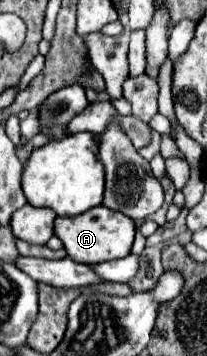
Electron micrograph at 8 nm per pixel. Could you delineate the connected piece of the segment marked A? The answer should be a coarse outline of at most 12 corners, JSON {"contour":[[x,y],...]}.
{"contour":[[95,206],[57,218],[55,236],[75,262],[131,252],[135,222]]}

